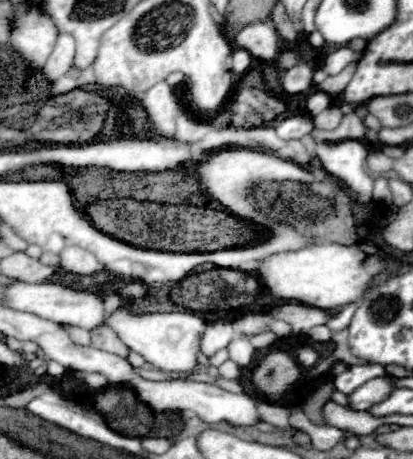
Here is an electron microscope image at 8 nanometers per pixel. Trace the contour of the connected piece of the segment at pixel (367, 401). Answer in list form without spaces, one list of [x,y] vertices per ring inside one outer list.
[[[370,379],[362,387],[358,387],[354,393],[348,395],[352,409],[370,409],[374,403],[380,403],[386,399],[386,395],[392,391],[392,385],[388,379]]]

